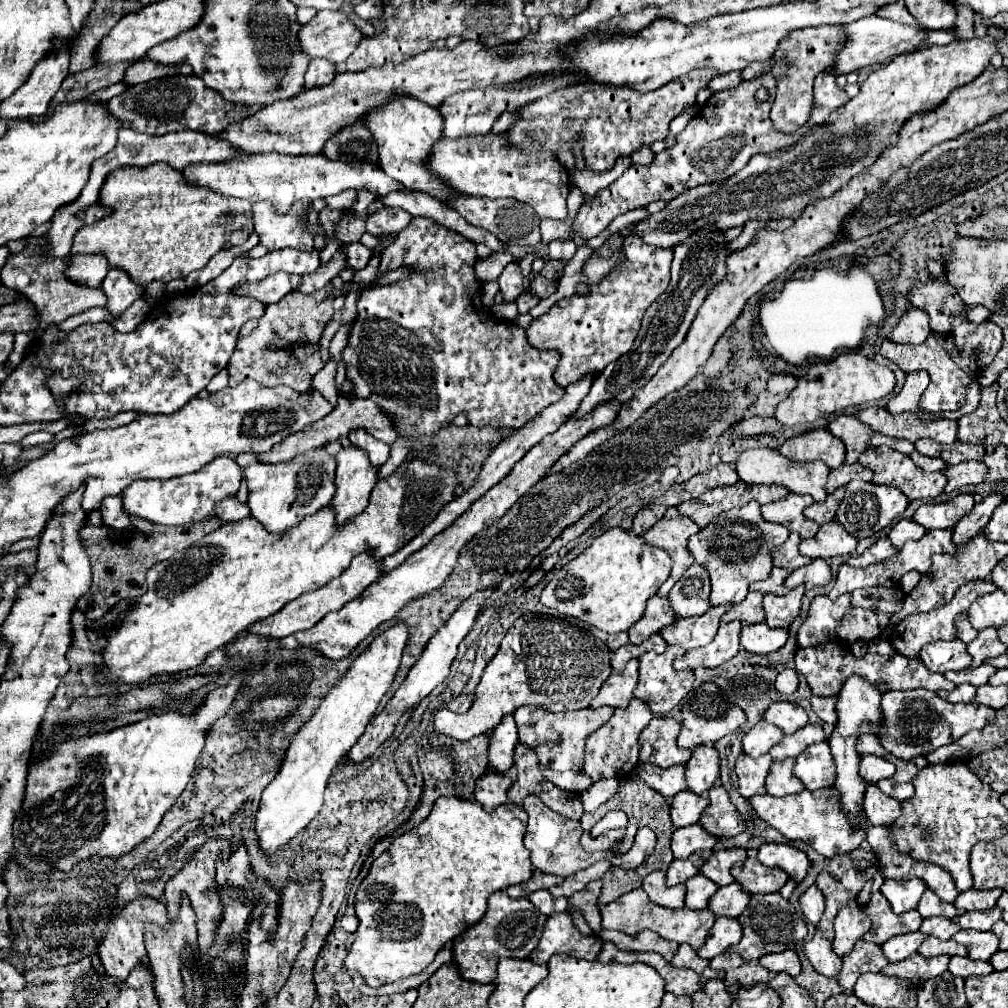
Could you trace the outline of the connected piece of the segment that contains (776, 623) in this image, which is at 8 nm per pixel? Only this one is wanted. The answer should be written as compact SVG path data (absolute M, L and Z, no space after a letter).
M797 586L785 596L775 596L775 594L765 594L763 606L767 614L767 624L771 628L789 628L791 622L799 616L801 612L801 598L803 598L805 588Z

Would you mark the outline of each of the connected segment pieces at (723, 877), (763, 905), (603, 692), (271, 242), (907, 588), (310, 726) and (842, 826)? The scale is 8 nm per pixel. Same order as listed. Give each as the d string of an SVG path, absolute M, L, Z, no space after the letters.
M745 848L713 850L709 860L703 864L701 874L707 876L709 880L713 880L717 886L725 886L725 884L735 882L735 878L731 876L731 868L737 862L745 862L745 860L747 860L747 850Z
M779 892L751 896L751 902L747 904L745 912L739 916L739 922L743 926L743 938L739 944L731 946L729 950L737 952L747 962L757 962L761 956L771 952L783 952L787 948L795 948L795 944L807 936L805 920L801 918L801 914L797 914L793 904L785 900Z
M629 660L625 670L619 674L611 674L601 686L599 694L591 702L591 708L611 706L611 708L627 708L633 698L633 690L637 688L637 660Z
M267 200L253 204L255 232L261 244L269 250L313 250L313 234L307 230L309 206L309 202L295 202L287 214L279 214Z
M907 572L907 574L901 578L901 590L903 590L905 594L909 594L909 592L919 584L919 580L921 580L921 574L919 574L919 572Z
M405 622L381 632L365 652L361 652L349 670L335 682L329 694L321 700L315 714L299 728L297 736L289 744L283 764L273 778L273 782L263 790L259 812L257 812L257 836L259 846L265 856L271 856L281 846L285 846L297 832L301 832L321 810L323 792L327 780L337 766L337 762L351 750L351 746L365 732L365 726L375 716L375 710L389 690L395 672L401 662L403 648L409 638L409 628Z
M829 786L821 790L803 790L801 794L791 794L783 798L775 798L771 794L757 794L751 798L755 812L783 836L793 842L807 842L817 854L831 858L835 854L847 854L861 846L865 840L865 828L853 830L845 812L839 808L839 792Z

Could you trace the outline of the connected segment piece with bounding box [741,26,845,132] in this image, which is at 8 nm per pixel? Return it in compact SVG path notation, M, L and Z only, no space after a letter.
M841 26L793 30L789 32L789 36L785 36L779 42L775 54L769 60L751 62L747 68L741 70L741 80L753 80L753 78L761 78L763 74L769 74L773 64L787 62L789 68L781 76L777 76L777 98L770 111L771 122L779 132L795 132L809 120L813 108L813 78L819 72L827 70L829 64L833 64L833 48L837 48L837 44L841 42L845 42L845 32Z

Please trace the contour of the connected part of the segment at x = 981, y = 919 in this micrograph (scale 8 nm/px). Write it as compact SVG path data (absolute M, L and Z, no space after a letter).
M989 908L981 912L965 912L961 916L955 916L953 922L957 922L961 928L975 928L975 930L991 930L991 926L1001 918L1001 908Z

